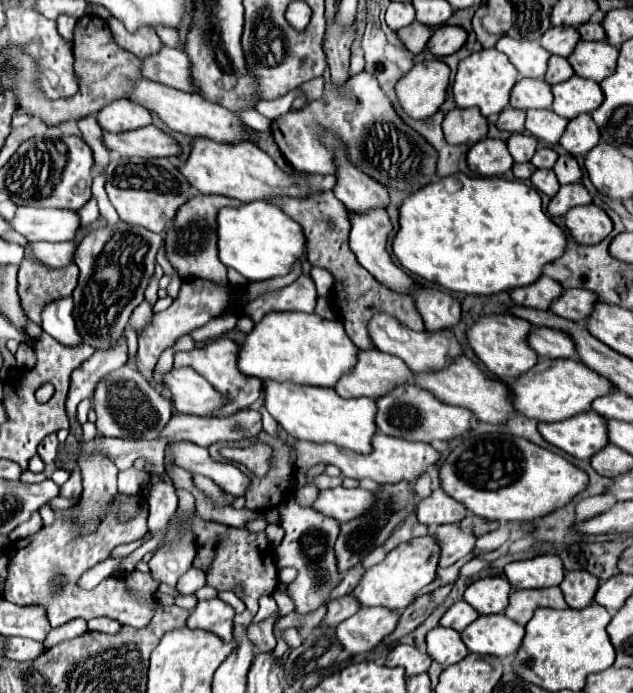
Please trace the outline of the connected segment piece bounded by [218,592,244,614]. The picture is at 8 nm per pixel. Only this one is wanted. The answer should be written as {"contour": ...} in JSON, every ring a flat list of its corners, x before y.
{"contour":[[220,592,218,598,224,600,224,602,228,602,236,610,236,614,242,614,244,612,244,602,234,592]]}

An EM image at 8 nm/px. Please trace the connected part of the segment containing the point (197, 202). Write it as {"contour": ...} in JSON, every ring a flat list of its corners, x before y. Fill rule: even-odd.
{"contour":[[194,196,190,198,176,214,170,232,166,228,166,236,164,236,164,248,166,248,166,258,172,264,172,268,176,270,176,274,180,278,204,278,216,284,228,284,226,278,226,266,222,266,220,258,218,258,218,234,216,234,216,216,218,210,224,206,240,206,238,200,234,198,226,198,226,196]]}

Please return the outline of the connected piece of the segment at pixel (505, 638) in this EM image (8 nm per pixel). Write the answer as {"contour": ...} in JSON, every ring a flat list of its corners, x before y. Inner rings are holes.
{"contour":[[504,614,480,616,464,632,462,640,474,654,510,656,516,654,524,638,524,626,506,618]]}

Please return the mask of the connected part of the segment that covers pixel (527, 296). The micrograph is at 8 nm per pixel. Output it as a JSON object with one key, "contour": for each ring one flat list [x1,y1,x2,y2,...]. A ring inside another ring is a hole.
{"contour":[[542,276,538,282,530,284,528,288,516,288,512,290,512,300,518,304,518,306,524,306,524,308,536,308,536,310,548,310,550,304,560,298,560,294,564,292,564,288,554,282,552,278,548,276]]}

